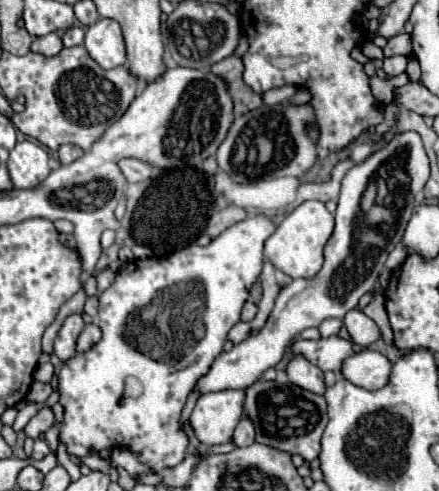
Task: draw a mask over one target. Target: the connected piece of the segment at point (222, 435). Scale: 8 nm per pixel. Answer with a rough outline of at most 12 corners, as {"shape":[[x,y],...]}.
{"shape":[[242,390],[202,394],[190,426],[204,446],[230,442]]}

